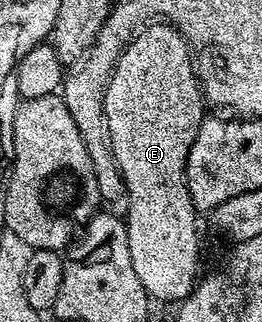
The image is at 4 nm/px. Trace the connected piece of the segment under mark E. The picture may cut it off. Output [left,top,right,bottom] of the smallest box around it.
[104,23,206,303]

